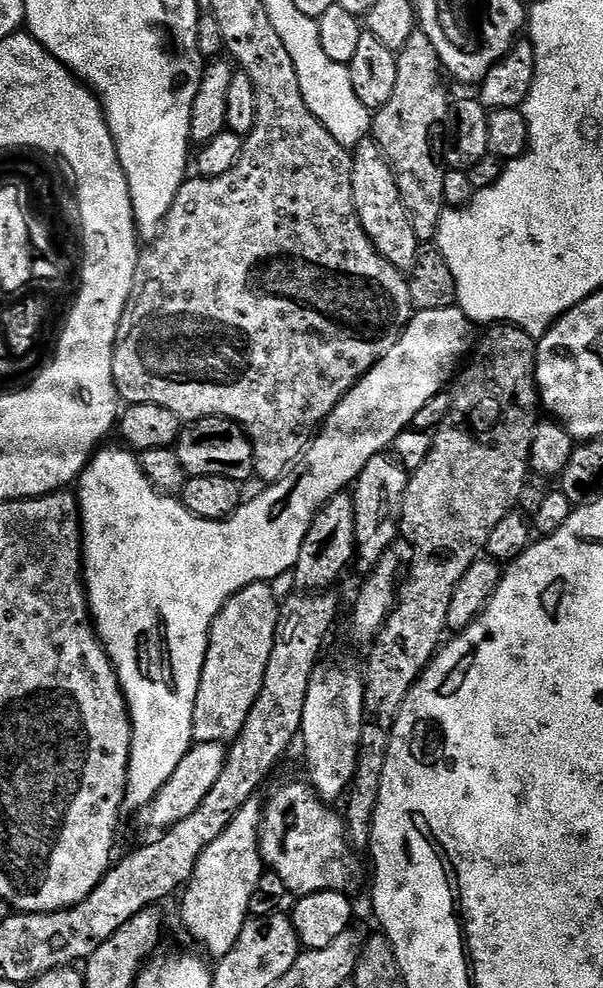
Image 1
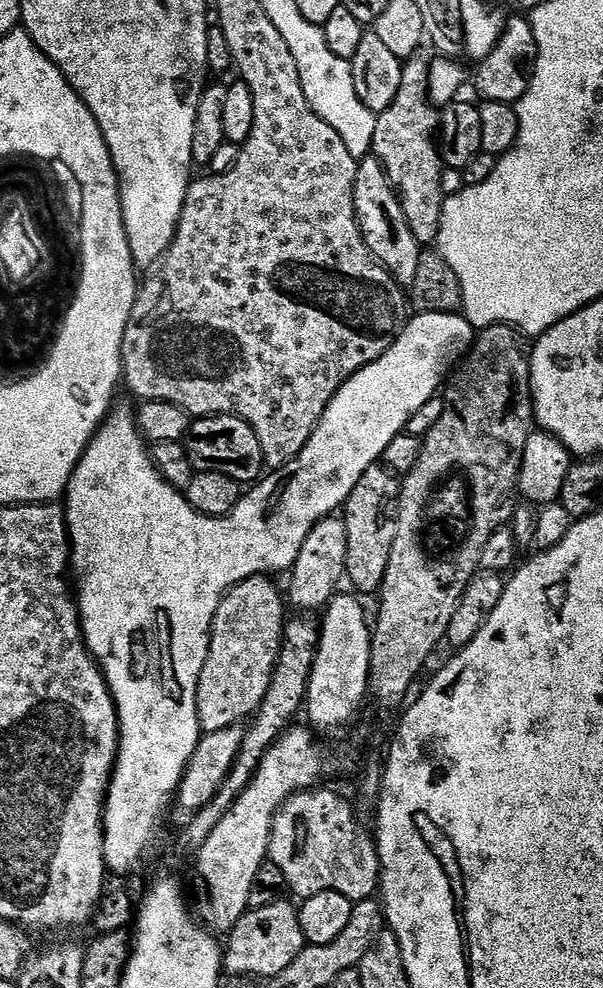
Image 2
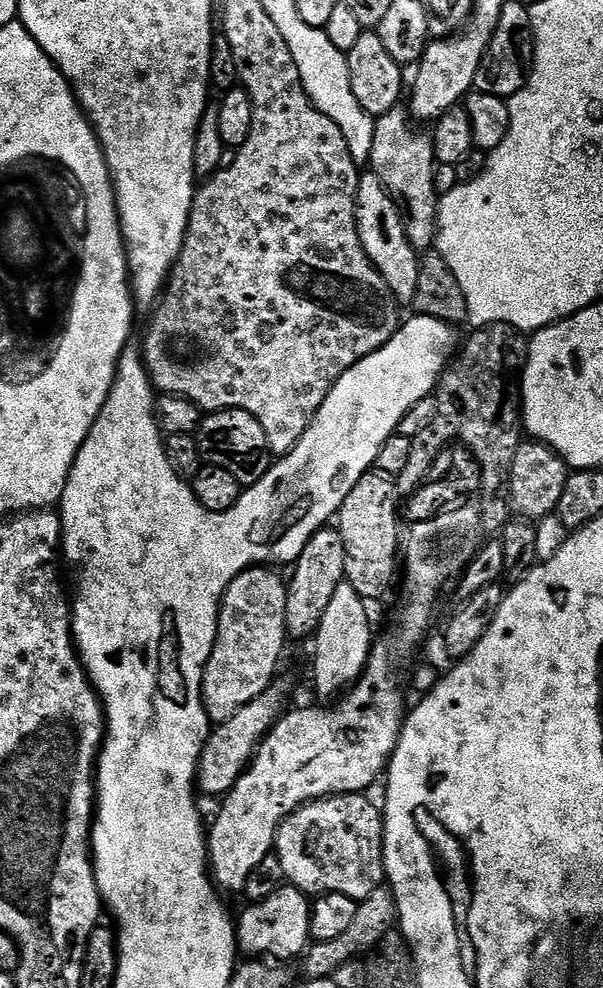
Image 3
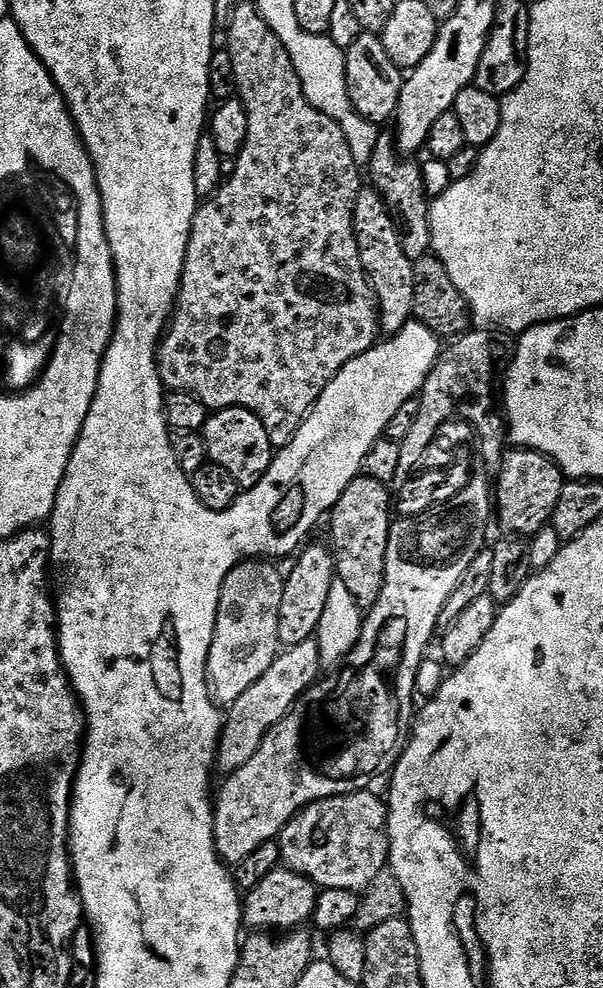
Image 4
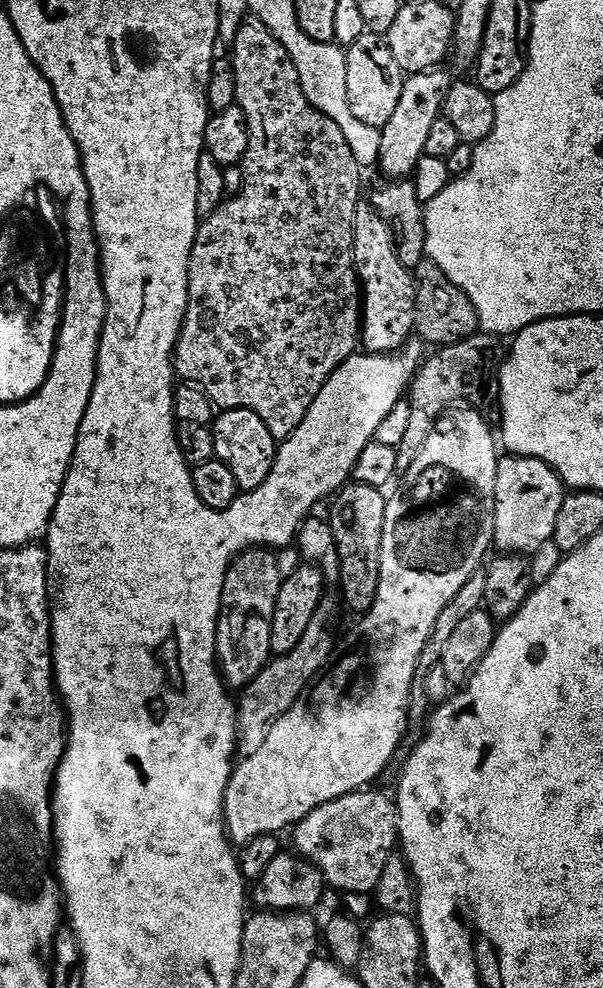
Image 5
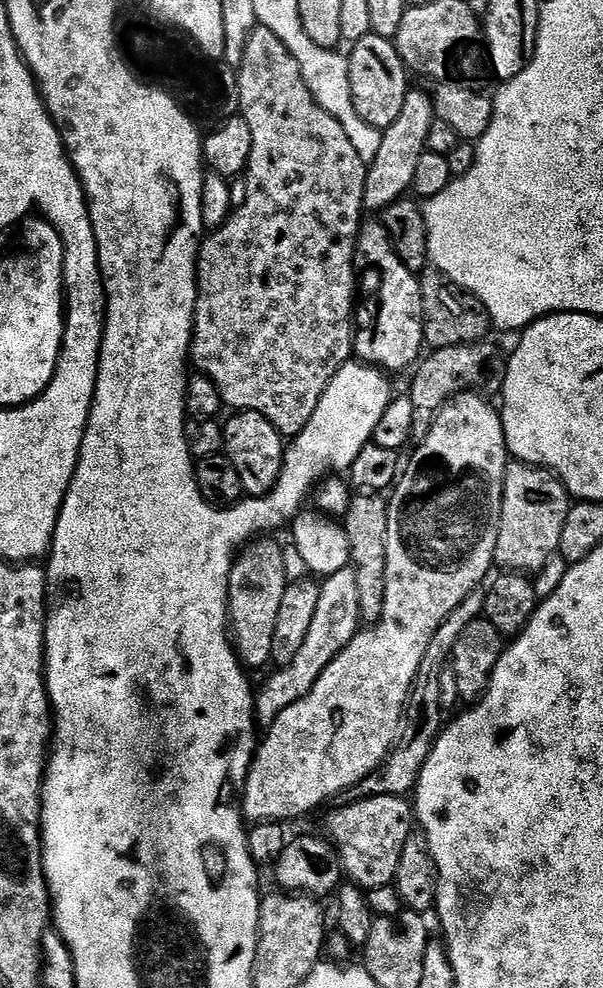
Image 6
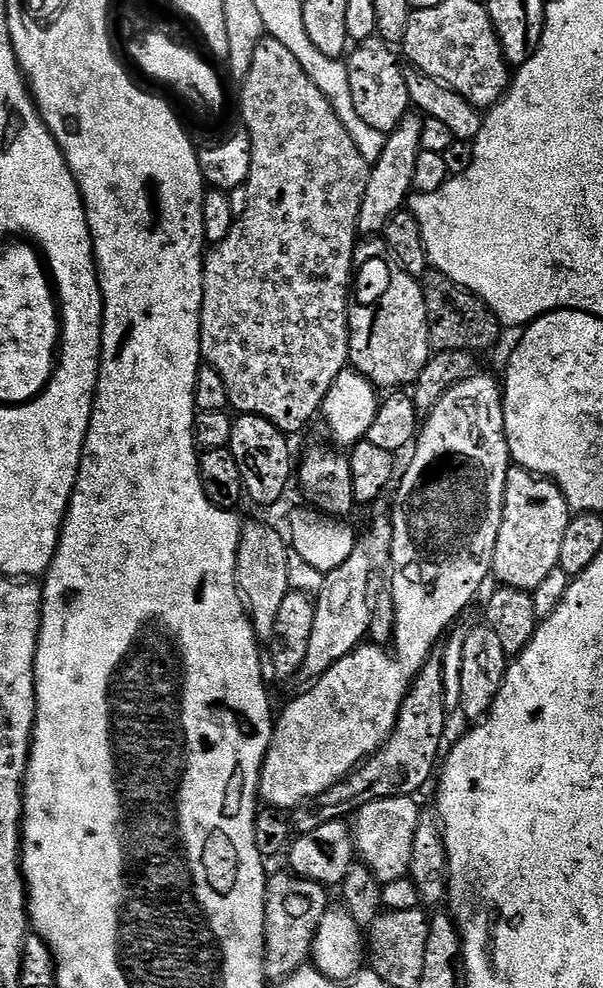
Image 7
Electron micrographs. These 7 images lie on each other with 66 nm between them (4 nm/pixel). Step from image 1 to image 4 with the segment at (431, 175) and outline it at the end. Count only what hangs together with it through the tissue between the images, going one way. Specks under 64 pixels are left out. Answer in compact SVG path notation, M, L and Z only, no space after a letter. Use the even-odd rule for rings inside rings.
M377 135L374 147L366 160L366 176L367 179L368 176L372 179L369 180L371 187L375 188L376 193L384 199L390 210L390 216L394 218L394 226L398 230L402 250L406 250L406 258L415 262L418 258L432 252L432 231L430 230L432 209L424 181L424 169L412 160L415 159L405 158L402 155L391 135Z

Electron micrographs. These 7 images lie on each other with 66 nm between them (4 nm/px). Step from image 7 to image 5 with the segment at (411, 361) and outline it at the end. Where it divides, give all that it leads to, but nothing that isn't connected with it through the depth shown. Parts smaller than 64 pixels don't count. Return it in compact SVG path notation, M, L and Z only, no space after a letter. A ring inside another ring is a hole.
M361 202L354 214L354 250L352 258L356 265L358 279L362 285L362 344L372 354L392 354L403 349L413 339L416 326L416 281L413 273L398 258L398 250L394 246L394 234L390 234L390 226L382 220L382 214L375 203Z

